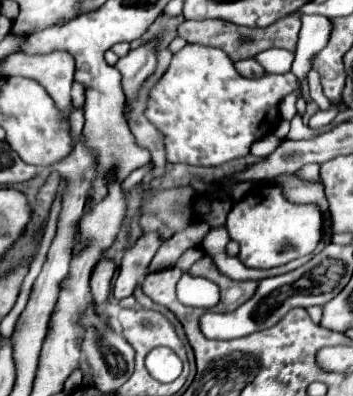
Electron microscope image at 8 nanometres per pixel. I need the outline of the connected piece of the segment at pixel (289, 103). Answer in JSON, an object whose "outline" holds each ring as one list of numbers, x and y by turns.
{"outline":[[295,90,293,94,289,94,289,96,285,96,285,100,281,102,281,116,285,118,285,120,291,120,293,116,295,116,295,102,297,102,297,96,299,96,299,90]]}

